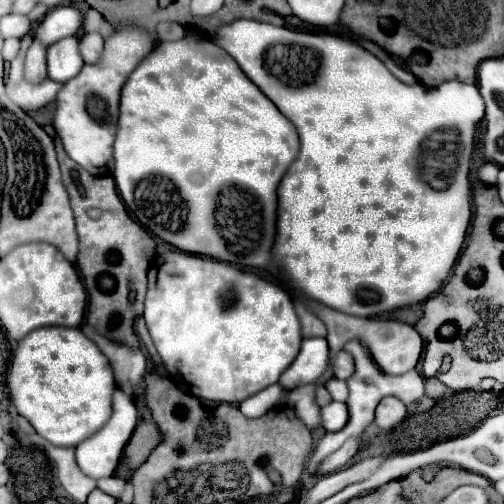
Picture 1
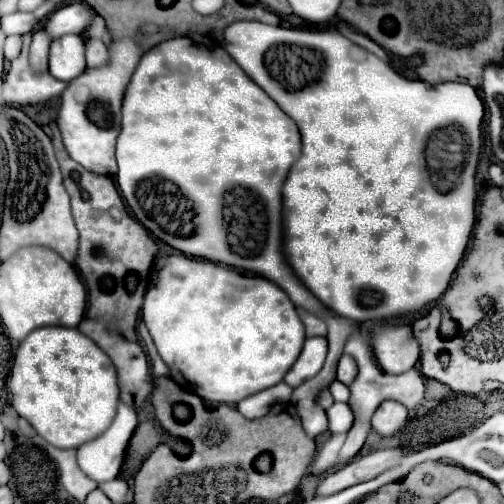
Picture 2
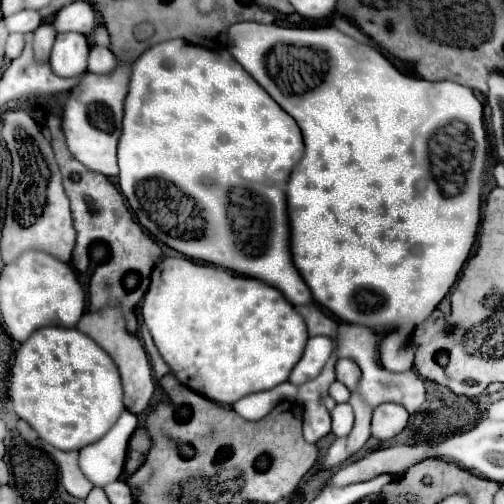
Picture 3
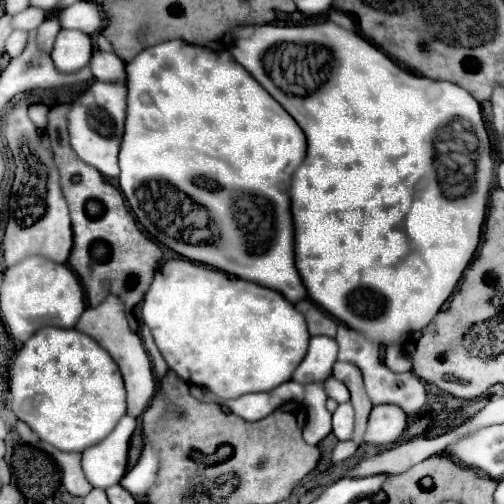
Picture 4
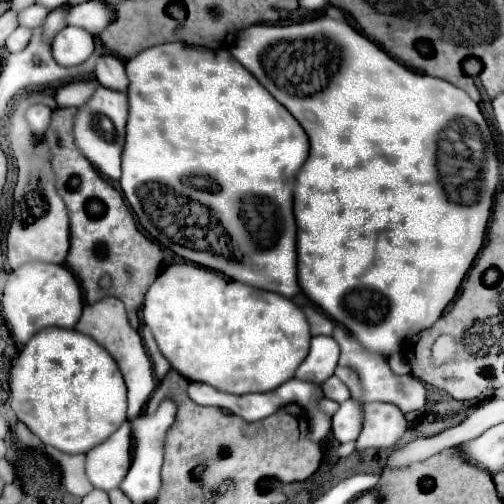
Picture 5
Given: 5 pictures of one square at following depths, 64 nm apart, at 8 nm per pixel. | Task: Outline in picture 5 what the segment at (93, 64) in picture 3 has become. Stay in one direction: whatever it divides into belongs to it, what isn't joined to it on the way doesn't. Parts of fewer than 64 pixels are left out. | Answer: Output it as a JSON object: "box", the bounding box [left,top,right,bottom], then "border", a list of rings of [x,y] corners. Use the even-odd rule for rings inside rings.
{"box":[94,54,128,92],"border":[[[108,54],[98,60],[94,76],[104,88],[110,88],[116,92],[128,92],[128,78],[124,72],[124,62],[116,58],[114,54]]]}

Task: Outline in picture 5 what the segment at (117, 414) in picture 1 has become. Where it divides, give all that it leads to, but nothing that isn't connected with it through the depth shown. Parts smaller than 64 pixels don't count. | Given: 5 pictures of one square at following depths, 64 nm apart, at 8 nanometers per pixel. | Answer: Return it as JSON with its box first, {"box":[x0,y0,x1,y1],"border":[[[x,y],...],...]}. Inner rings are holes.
{"box":[86,422,130,490],"border":[[[124,422],[104,444],[86,454],[88,480],[98,490],[114,490],[130,470],[130,428]]]}

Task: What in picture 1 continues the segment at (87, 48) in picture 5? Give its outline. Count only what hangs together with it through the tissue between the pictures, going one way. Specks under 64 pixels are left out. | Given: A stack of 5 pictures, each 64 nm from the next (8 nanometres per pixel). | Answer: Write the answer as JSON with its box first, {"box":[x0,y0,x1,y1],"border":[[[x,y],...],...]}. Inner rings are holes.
{"box":[48,36,84,82],"border":[[[76,36],[58,40],[56,44],[48,46],[48,76],[56,82],[68,82],[72,80],[84,66],[84,60],[78,50],[80,40]]]}

